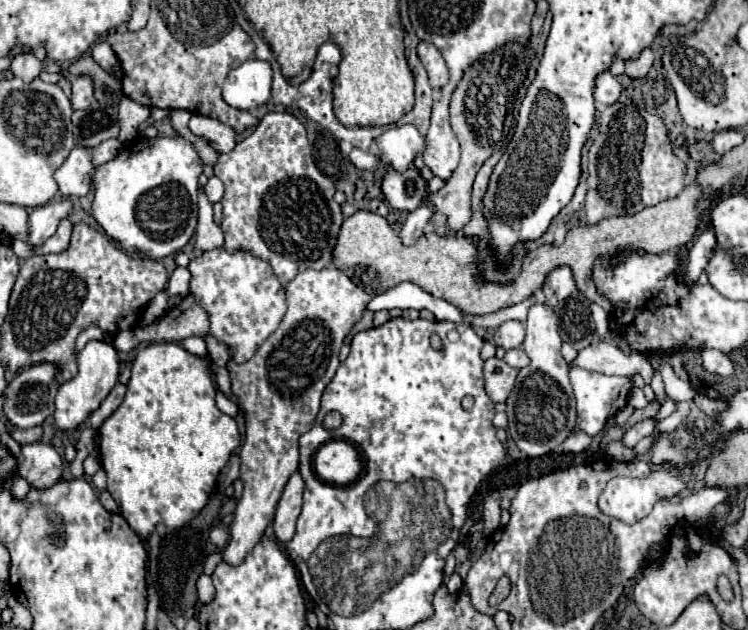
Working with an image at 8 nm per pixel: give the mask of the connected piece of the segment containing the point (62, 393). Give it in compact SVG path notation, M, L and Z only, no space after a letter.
M91 340L79 352L77 364L79 364L77 376L71 378L69 382L61 384L57 400L55 400L55 426L59 430L73 430L81 422L85 422L89 418L89 414L99 408L99 404L107 398L111 388L117 384L119 356L117 356L117 350L109 342L105 342L105 340Z

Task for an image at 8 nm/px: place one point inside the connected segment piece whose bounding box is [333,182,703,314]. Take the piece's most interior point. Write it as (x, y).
(446, 266)

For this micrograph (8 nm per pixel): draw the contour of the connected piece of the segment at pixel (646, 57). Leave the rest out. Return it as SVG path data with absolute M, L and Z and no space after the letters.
M645 48L639 54L639 58L625 62L625 74L629 78L641 78L641 76L645 76L649 72L651 64L653 64L653 52L651 52L651 48Z

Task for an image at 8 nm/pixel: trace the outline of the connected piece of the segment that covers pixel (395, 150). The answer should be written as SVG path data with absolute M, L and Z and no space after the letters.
M403 124L401 128L391 128L377 138L377 148L383 164L393 166L397 172L405 172L415 156L425 152L425 136L413 124Z

